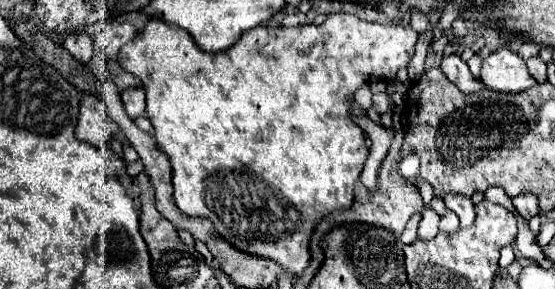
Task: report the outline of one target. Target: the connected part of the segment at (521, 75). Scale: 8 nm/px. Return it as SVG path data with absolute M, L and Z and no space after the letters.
M501 48L483 60L481 82L495 92L523 92L535 86L523 58L509 48Z

